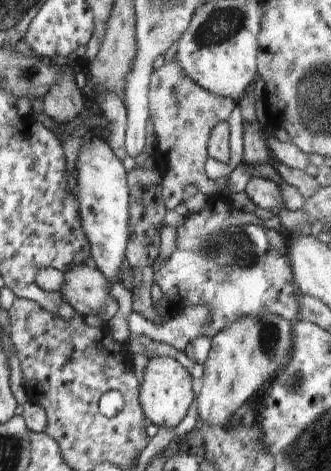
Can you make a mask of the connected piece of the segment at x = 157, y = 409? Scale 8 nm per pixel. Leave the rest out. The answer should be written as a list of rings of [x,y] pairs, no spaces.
[[[167,356],[150,358],[143,372],[139,401],[147,422],[159,427],[178,426],[194,400],[191,374],[174,357]]]

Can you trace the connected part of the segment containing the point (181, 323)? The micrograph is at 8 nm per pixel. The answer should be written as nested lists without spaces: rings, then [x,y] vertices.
[[[205,306],[188,307],[183,311],[174,311],[163,324],[153,323],[132,311],[128,318],[128,330],[138,336],[148,336],[150,340],[173,346],[186,351],[188,345],[199,336],[201,326],[209,319],[209,310]]]

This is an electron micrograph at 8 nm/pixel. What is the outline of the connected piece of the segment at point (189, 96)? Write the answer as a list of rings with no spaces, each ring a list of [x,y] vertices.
[[[175,61],[167,62],[153,69],[149,82],[150,121],[157,136],[157,148],[152,155],[158,171],[162,174],[162,200],[167,209],[173,209],[184,202],[184,187],[194,184],[200,192],[212,196],[218,194],[216,180],[210,179],[204,170],[208,160],[207,144],[211,130],[220,121],[227,122],[235,100],[212,95],[188,78]]]

